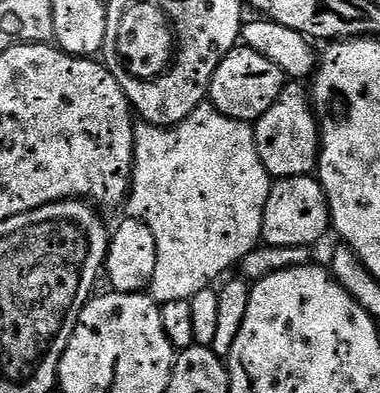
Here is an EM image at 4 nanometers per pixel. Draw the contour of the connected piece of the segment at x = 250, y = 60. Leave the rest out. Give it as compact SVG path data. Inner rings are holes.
M238 46L229 51L223 62L219 62L219 70L215 70L209 87L208 99L223 114L237 120L256 122L263 114L267 114L267 110L271 110L286 83L287 75L275 62L251 48Z

